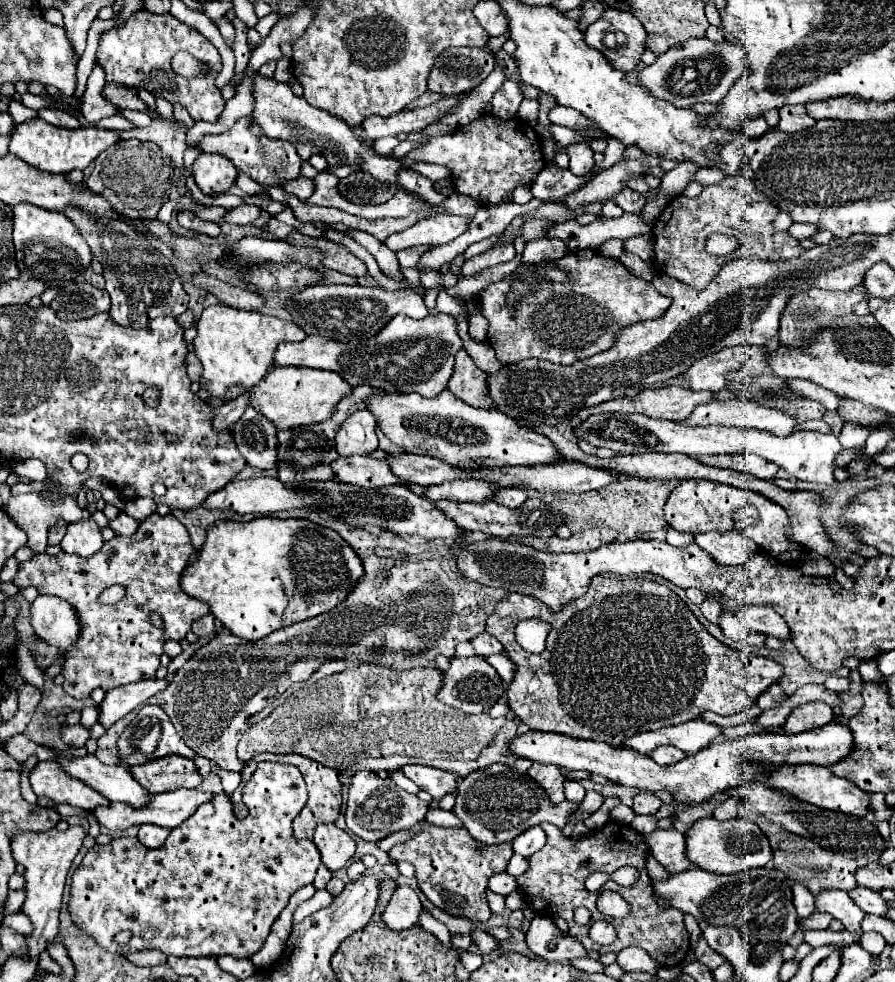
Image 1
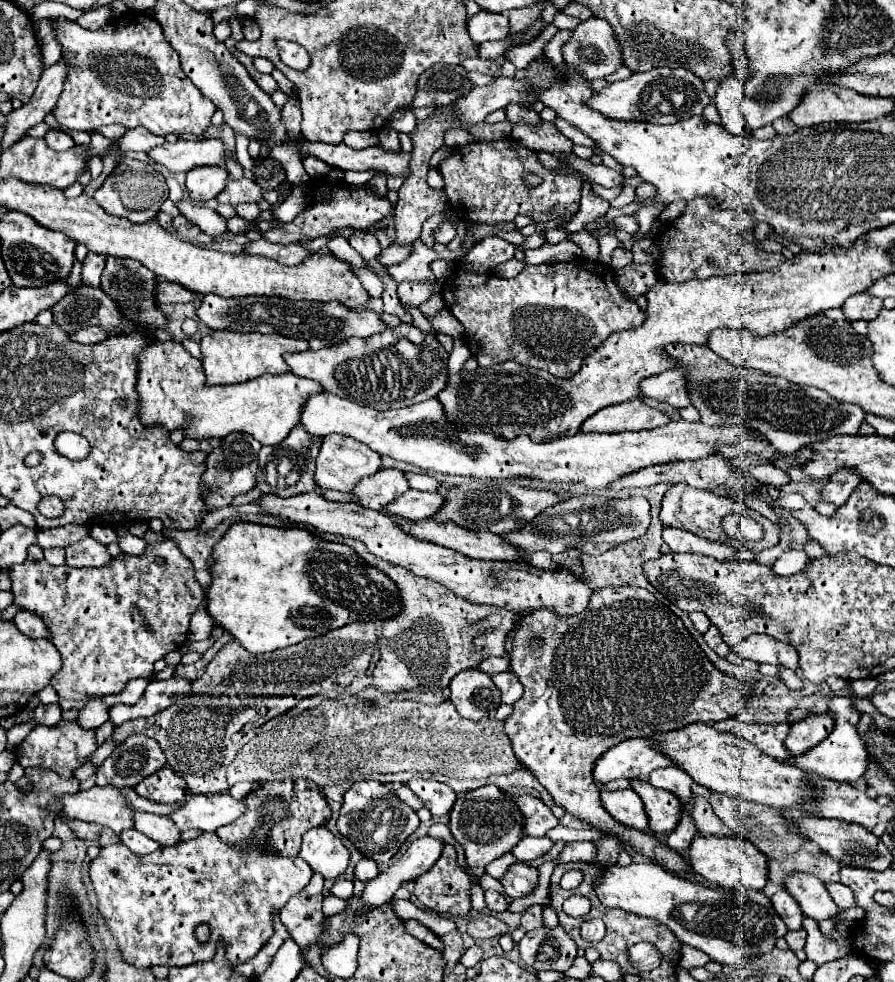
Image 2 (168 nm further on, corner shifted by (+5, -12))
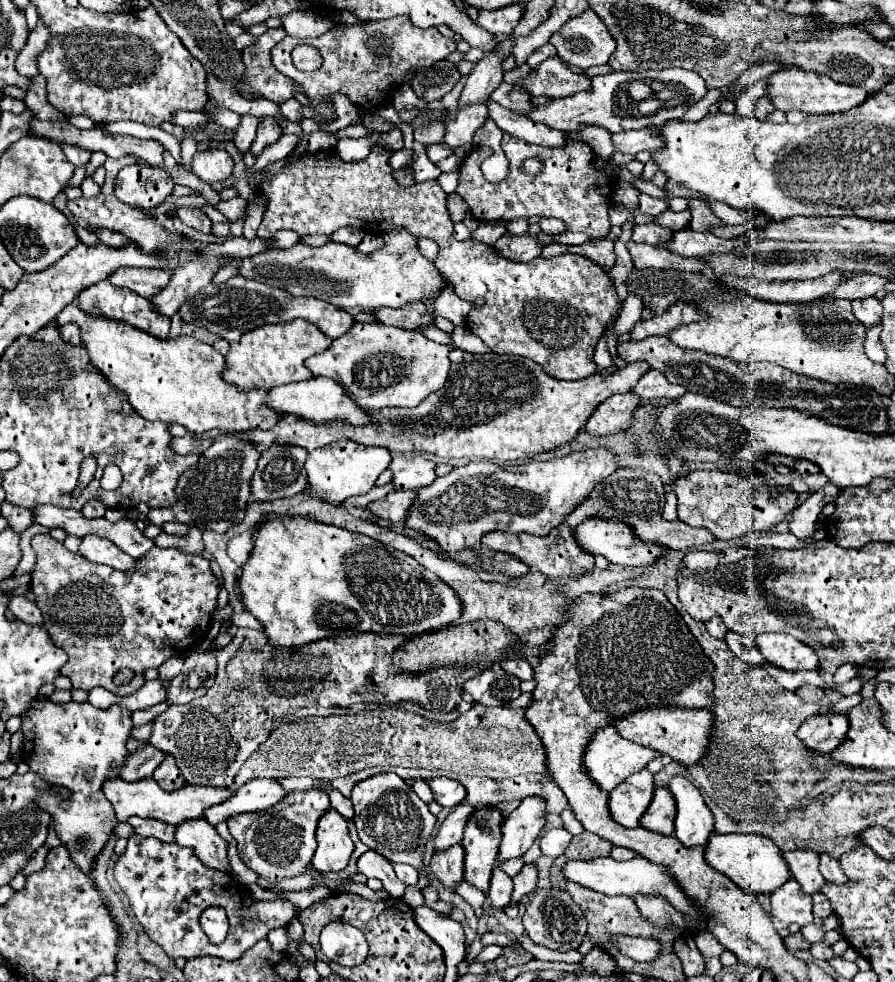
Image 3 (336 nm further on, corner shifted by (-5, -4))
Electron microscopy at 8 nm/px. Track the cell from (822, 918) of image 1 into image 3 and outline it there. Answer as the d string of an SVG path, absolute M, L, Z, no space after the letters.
M795 932L795 934L785 936L785 938L783 938L783 942L785 942L785 946L787 946L789 950L793 950L793 952L805 952L805 950L809 950L809 948L811 948L811 944L803 938L803 934L801 934L801 932Z

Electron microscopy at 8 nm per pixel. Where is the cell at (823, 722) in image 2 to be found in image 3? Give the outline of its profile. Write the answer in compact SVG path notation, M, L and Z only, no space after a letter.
M845 714L811 716L799 728L797 738L813 752L831 754L847 736L849 718Z

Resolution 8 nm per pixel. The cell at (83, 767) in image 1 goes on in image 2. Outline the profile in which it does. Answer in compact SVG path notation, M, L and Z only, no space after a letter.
M133 812L135 830L153 836L161 846L173 846L179 842L179 830L167 816L157 816L151 812Z

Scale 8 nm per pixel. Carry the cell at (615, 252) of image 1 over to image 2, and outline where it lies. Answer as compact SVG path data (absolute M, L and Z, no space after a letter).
M587 230L573 232L573 234L571 234L571 240L581 246L585 258L589 258L589 260L599 260L599 242L597 242Z

